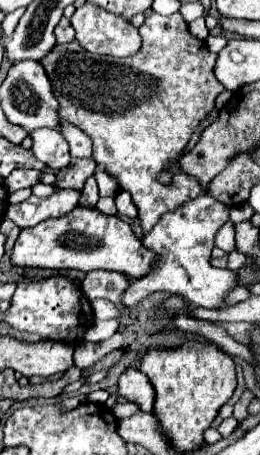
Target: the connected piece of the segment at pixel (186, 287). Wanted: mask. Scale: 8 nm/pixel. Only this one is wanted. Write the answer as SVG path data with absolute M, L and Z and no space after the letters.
M200 195L176 211L166 213L158 225L142 237L146 249L156 253L156 263L152 273L142 279L130 283L128 291L122 297L126 307L136 305L152 291L166 291L166 293L180 293L186 301L194 307L206 309L226 309L226 295L238 285L236 273L230 269L216 268L210 265L210 253L214 249L214 235L216 231L228 221L228 205L216 201L210 195Z

